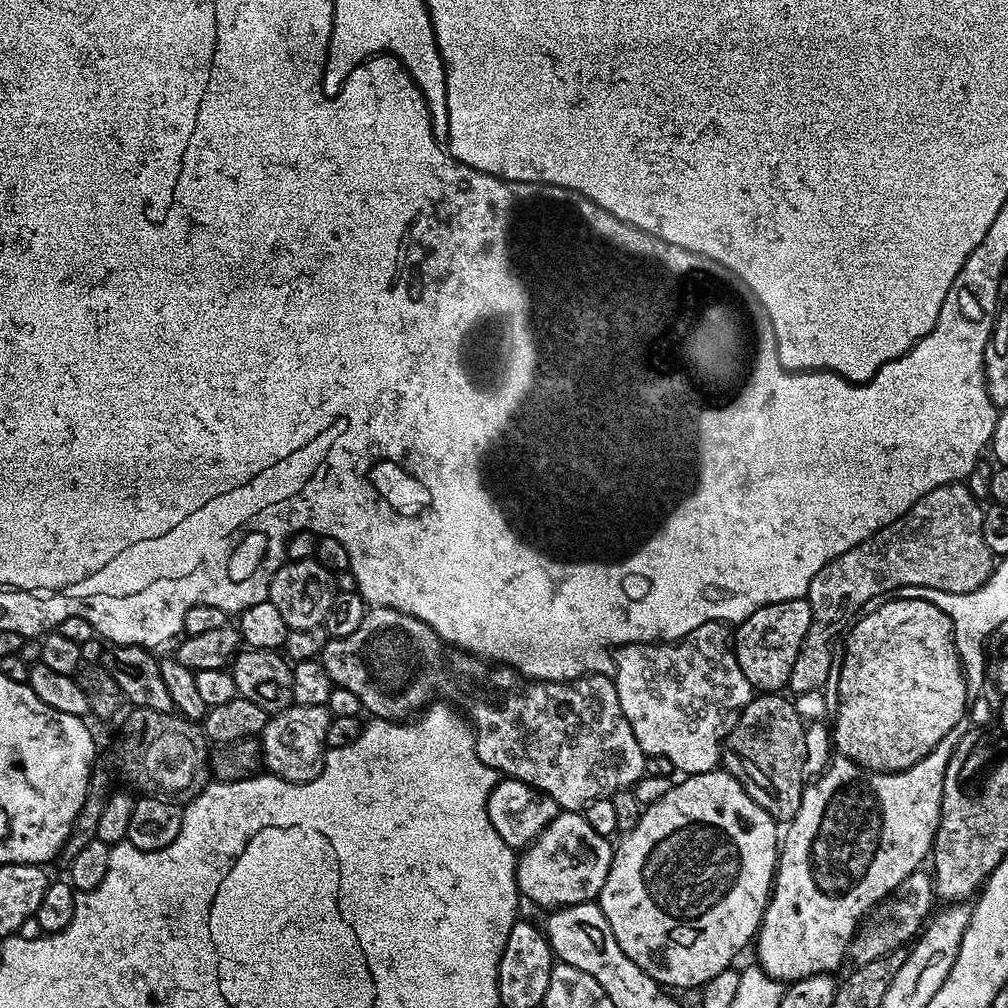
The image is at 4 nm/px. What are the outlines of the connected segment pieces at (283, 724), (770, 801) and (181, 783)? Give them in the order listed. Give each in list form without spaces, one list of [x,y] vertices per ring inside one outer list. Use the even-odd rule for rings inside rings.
[[[293,703],[291,708],[284,708],[281,712],[275,713],[258,737],[260,748],[264,751],[264,768],[281,781],[289,780],[295,784],[312,783],[312,780],[318,778],[321,770],[326,766],[326,749],[328,748],[326,730],[330,726],[332,717],[332,713],[323,704],[302,706]]]
[[[756,694],[740,712],[737,724],[723,740],[720,761],[723,771],[741,784],[746,794],[776,822],[790,822],[798,814],[806,787],[804,763],[806,721],[784,694]]]
[[[133,707],[124,722],[124,728],[116,750],[118,768],[125,780],[142,788],[148,794],[161,794],[170,798],[186,794],[193,795],[207,787],[210,780],[210,769],[207,765],[208,746],[201,727],[193,721],[169,712]]]

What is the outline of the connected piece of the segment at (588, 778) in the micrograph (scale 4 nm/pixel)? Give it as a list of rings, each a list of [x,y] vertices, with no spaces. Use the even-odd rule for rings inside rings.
[[[589,674],[573,681],[528,682],[532,688],[552,688],[552,756],[524,756],[524,776],[517,780],[554,798],[567,812],[582,812],[594,800],[633,787],[648,768],[648,757],[622,712],[615,681]]]

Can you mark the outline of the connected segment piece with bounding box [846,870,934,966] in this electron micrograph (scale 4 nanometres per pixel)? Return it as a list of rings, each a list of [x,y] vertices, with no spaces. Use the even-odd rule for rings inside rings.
[[[927,871],[912,872],[885,898],[881,900],[867,916],[852,936],[846,953],[853,965],[860,965],[882,958],[890,954],[896,947],[902,947],[915,941],[920,935],[926,921],[933,915],[932,900],[934,901],[934,880]]]

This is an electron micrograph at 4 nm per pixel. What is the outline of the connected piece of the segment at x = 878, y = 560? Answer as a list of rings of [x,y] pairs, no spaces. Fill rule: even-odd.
[[[953,482],[930,490],[930,494],[914,502],[910,510],[903,512],[898,519],[889,522],[885,528],[878,529],[861,544],[846,550],[846,554],[828,561],[826,566],[822,566],[822,570],[818,570],[818,574],[814,574],[814,578],[808,584],[806,597],[812,611],[810,630],[802,642],[802,650],[794,662],[794,670],[790,670],[787,683],[789,689],[793,688],[793,693],[823,689],[827,678],[830,677],[830,668],[838,664],[836,643],[841,643],[850,621],[860,612],[859,608],[867,609],[873,602],[889,594],[899,593],[906,587],[929,587],[950,594],[966,594],[978,590],[978,586],[988,581],[994,567],[994,557],[986,546],[986,538],[982,538],[984,508],[976,501],[975,494],[967,488],[968,486],[964,482]]]

